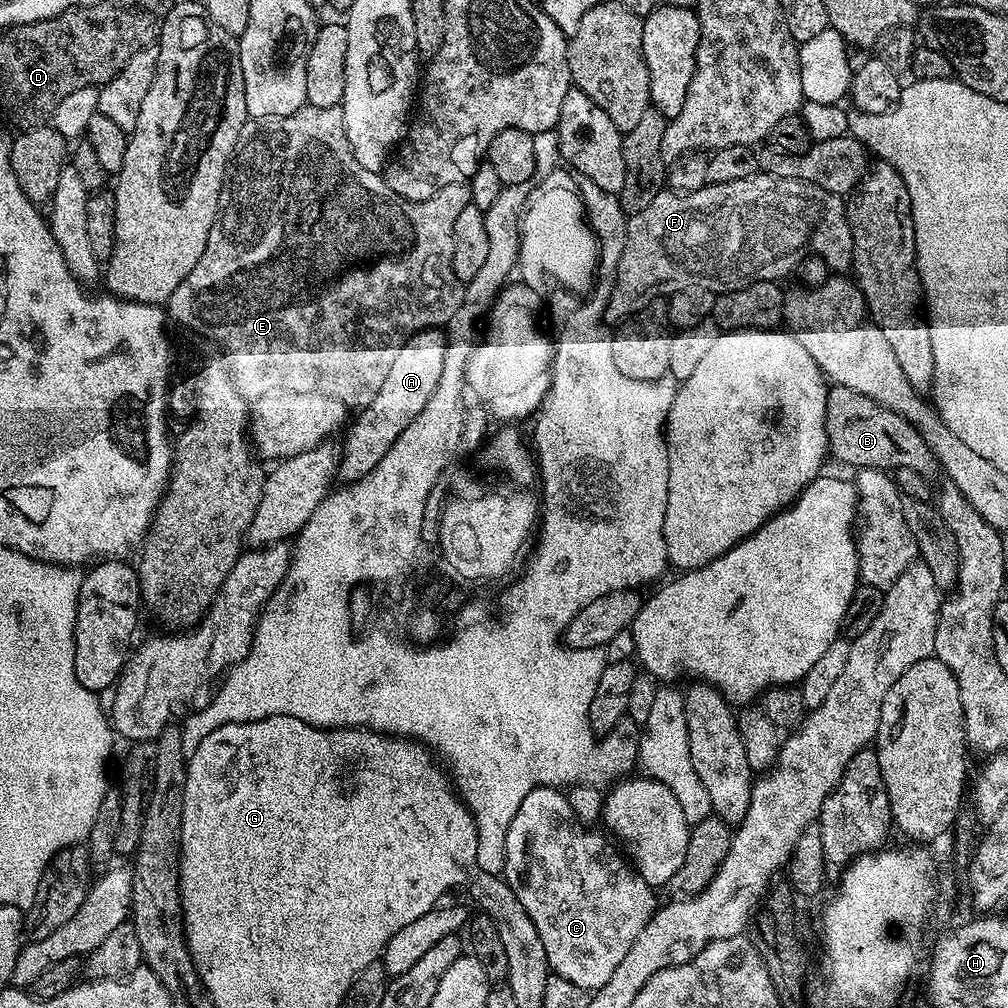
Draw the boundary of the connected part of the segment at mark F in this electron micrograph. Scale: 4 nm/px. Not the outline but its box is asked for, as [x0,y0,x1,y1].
[604,171,852,322]

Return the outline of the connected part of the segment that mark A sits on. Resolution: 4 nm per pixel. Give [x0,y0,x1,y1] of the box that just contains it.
[338,328,450,485]

